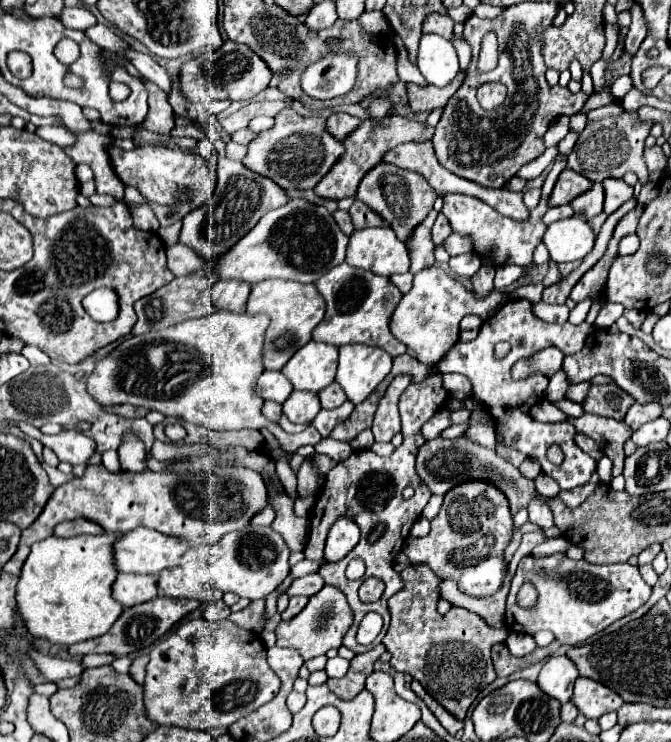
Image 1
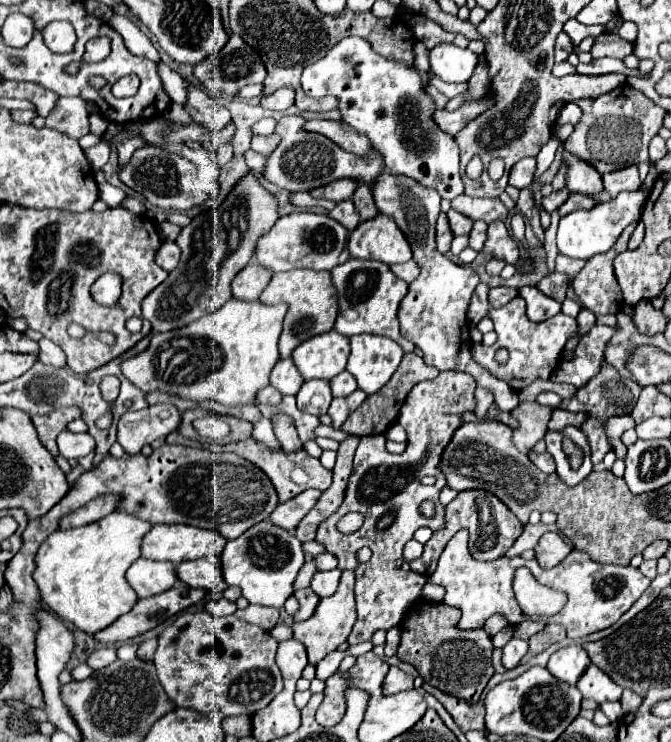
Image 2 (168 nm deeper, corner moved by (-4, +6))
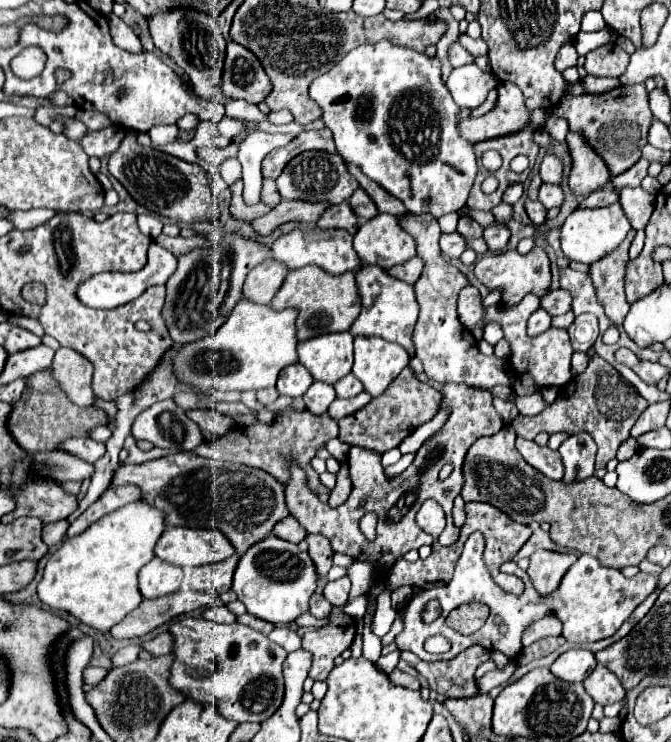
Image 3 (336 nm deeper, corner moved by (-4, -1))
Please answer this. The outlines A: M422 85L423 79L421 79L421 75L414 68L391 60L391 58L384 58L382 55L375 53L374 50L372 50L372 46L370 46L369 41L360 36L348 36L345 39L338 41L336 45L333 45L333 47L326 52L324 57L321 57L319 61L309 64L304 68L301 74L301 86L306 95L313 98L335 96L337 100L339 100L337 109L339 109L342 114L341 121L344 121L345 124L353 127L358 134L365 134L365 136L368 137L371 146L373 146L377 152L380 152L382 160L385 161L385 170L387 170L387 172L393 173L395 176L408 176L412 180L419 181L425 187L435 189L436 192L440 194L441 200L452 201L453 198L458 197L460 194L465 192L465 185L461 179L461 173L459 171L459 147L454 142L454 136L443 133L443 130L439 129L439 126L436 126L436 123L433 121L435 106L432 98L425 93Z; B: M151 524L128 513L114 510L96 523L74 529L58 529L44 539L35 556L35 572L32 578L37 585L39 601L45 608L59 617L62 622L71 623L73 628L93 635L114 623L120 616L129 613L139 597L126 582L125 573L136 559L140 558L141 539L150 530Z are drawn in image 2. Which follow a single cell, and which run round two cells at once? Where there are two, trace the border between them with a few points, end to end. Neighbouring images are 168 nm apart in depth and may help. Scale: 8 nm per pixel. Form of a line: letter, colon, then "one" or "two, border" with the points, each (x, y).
A: one
B: one

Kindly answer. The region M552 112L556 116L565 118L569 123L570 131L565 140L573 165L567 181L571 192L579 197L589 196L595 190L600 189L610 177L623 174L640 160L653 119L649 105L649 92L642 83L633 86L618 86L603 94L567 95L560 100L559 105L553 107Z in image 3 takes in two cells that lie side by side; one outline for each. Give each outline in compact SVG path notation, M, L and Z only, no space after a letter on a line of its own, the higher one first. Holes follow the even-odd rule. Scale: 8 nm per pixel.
M642 83L618 86L603 94L567 95L552 112L568 121L570 131L584 135L597 155L604 159L611 177L623 174L640 160L653 119L649 92Z
M569 131L565 140L573 161L567 179L570 190L579 197L589 196L611 177L608 166L581 132Z

